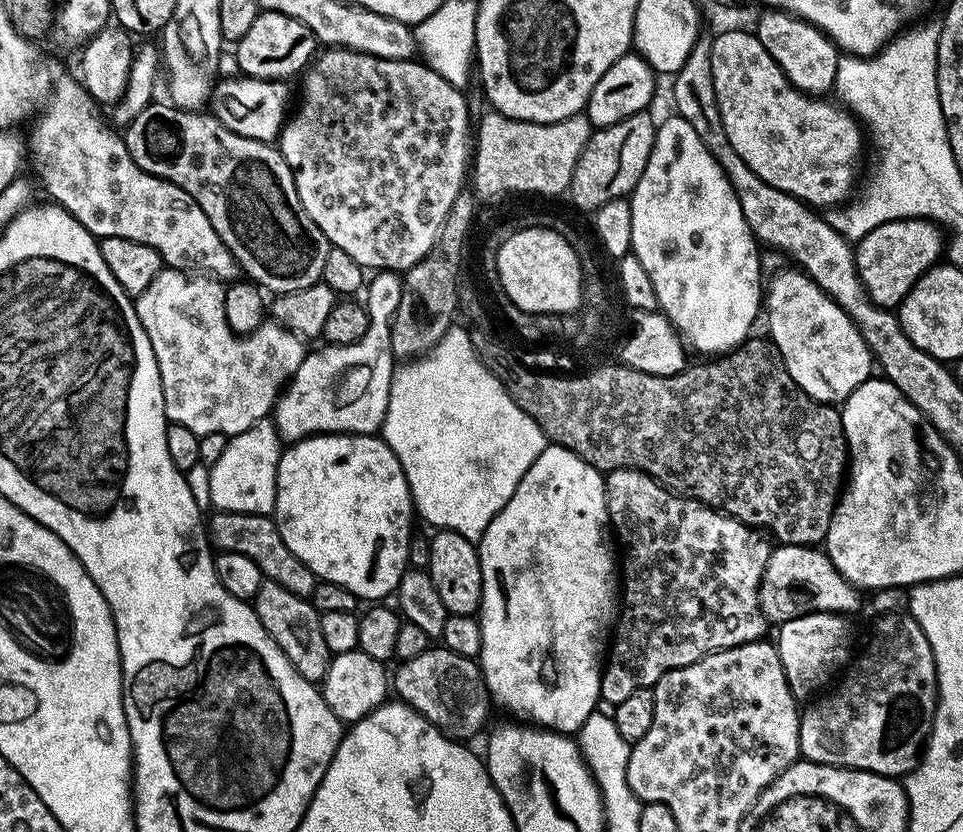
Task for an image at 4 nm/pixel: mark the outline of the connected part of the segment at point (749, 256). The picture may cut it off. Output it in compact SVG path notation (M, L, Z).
M675 114L669 116L669 120L663 121L661 119L659 121L654 146L650 150L650 158L646 162L646 170L642 170L642 178L638 178L635 188L630 193L632 201L631 255L636 256L638 262L642 262L642 270L646 270L646 274L654 286L659 311L668 317L668 320L686 341L687 347L689 349L697 348L700 352L727 354L733 348L740 347L745 340L749 339L751 332L748 331L751 330L752 323L756 320L756 315L759 312L761 315L762 284L760 288L760 270L762 271L762 252L759 252L761 249L758 247L758 241L753 236L750 226L742 214L742 206L738 206L738 198L732 188L732 183L728 181L728 176L714 158L714 154L710 154L710 150L702 142L702 138L698 138L697 132L694 131L694 126L690 126L690 122L686 122L686 118Z

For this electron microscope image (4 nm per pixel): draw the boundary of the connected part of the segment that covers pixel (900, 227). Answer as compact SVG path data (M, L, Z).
M891 220L866 234L855 245L856 269L864 289L880 308L899 309L923 272L937 267L945 247L941 229L930 220Z

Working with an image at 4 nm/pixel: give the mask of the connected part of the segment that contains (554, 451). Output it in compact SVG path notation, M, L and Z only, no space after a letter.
M546 446L542 450L542 454L538 454L538 458L530 466L530 470L526 470L526 474L522 478L522 482L518 482L518 486L514 490L514 494L510 498L510 502L506 502L504 509L498 513L490 522L490 526L486 526L484 537L478 542L478 551L480 554L480 565L482 566L482 602L480 603L480 611L478 619L480 621L480 629L482 630L482 650L478 657L480 672L484 676L484 681L488 687L488 695L493 705L501 704L508 712L513 712L513 717L519 718L524 722L531 722L533 725L549 729L553 732L561 734L576 734L586 722L586 718L590 718L592 712L597 711L600 699L600 674L602 671L602 661L606 656L606 641L613 635L616 622L618 619L618 609L622 604L622 580L618 575L618 548L614 543L614 529L608 519L608 493L604 491L605 477L594 466L587 464L582 458L578 458L578 454L574 454L565 448L557 448L555 446Z

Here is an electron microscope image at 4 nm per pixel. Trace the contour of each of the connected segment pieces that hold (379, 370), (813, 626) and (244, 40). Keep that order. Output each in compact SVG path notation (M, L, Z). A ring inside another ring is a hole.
M380 270L375 273L376 276L367 281L366 293L368 292L368 300L366 299L366 307L370 318L370 326L366 330L366 334L362 334L362 338L358 342L354 342L350 346L338 346L337 344L330 344L327 346L320 346L317 352L309 351L305 355L302 366L298 366L298 370L292 375L291 380L288 381L286 387L281 391L274 409L274 423L276 425L277 434L281 441L295 442L298 440L305 440L308 436L318 436L321 434L351 434L353 436L371 436L381 431L384 419L386 418L386 406L390 398L390 382L394 375L394 357L392 354L392 347L390 346L390 334L392 333L392 315L398 310L400 299L402 298L402 280L397 273L387 270Z
M811 610L805 613L805 616L797 614L783 621L779 625L780 633L774 637L776 652L780 655L782 670L786 674L786 682L793 696L800 702L807 701L821 690L827 689L845 671L846 665L854 656L852 624L847 615Z
M261 10L248 33L235 41L234 51L243 75L259 80L287 81L288 76L299 77L311 65L318 52L318 41L310 26L298 22L298 18Z

